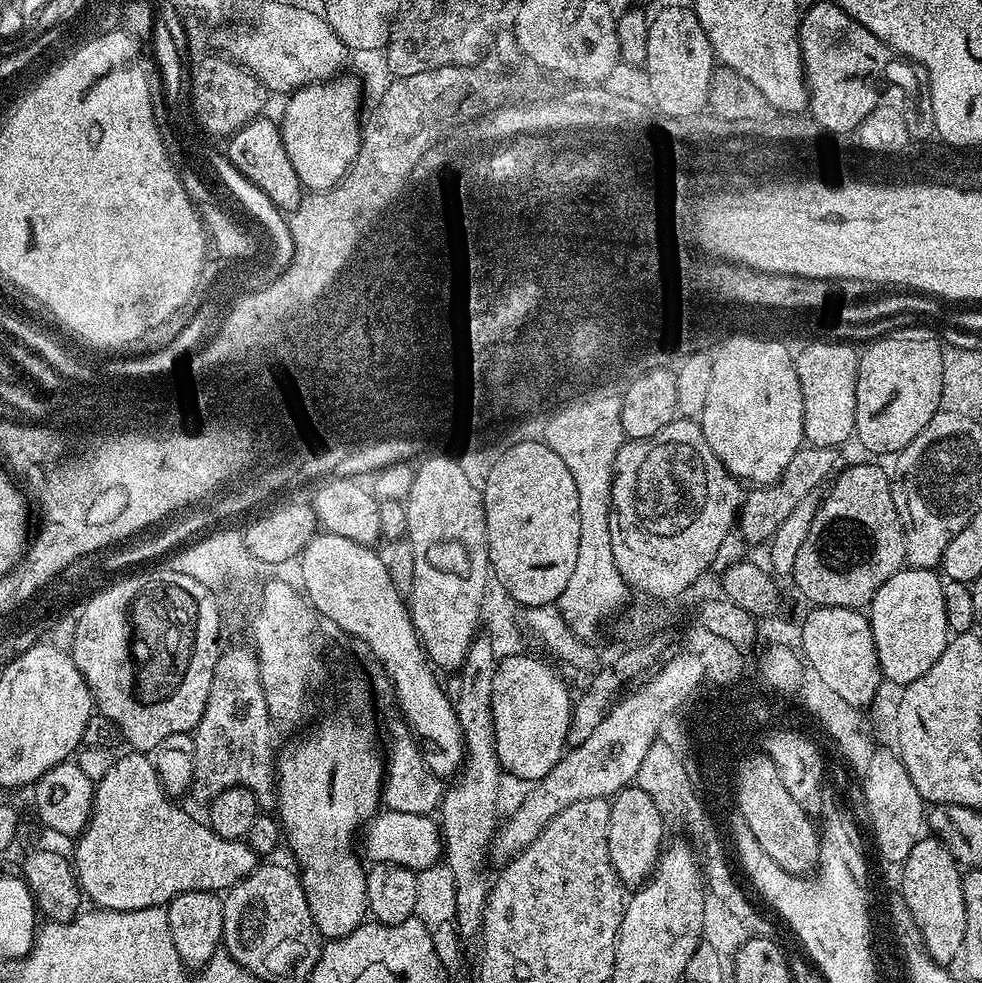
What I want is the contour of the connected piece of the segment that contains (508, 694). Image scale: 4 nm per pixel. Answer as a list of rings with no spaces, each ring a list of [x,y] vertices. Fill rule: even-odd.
[[[508,656],[495,665],[492,690],[492,729],[496,753],[500,767],[505,773],[517,776],[520,780],[535,782],[541,780],[559,762],[567,745],[567,732],[570,730],[574,696],[568,693],[568,684],[544,660],[532,656]]]

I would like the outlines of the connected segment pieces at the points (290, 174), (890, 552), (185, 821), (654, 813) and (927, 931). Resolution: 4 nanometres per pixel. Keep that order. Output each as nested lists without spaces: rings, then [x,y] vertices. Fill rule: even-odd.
[[[257,118],[242,126],[232,136],[227,137],[226,153],[235,169],[248,178],[254,186],[262,190],[278,211],[290,214],[298,210],[306,189],[300,183],[298,174],[294,174],[294,166],[290,162],[290,154],[286,154],[286,146],[282,142],[279,123],[275,119]]]
[[[852,464],[841,474],[840,480],[834,480],[835,479],[831,481],[831,484],[833,484],[832,489],[828,492],[828,497],[825,495],[823,499],[821,499],[820,506],[817,508],[814,518],[810,522],[807,532],[804,534],[802,548],[798,550],[798,556],[794,558],[794,566],[790,573],[790,580],[796,583],[797,590],[809,600],[809,605],[822,608],[855,608],[857,610],[864,610],[871,605],[876,591],[883,586],[895,572],[899,572],[901,568],[905,567],[904,527],[900,525],[898,510],[894,506],[894,498],[892,497],[890,476],[885,469],[883,472],[876,464]]]
[[[135,750],[129,751],[127,754],[129,756],[117,755],[113,759],[110,770],[106,770],[106,774],[101,780],[95,781],[92,793],[92,817],[88,819],[88,825],[75,841],[74,867],[76,869],[76,881],[80,883],[81,893],[87,899],[89,896],[95,907],[114,910],[115,912],[129,912],[130,910],[146,910],[147,908],[166,906],[174,897],[183,892],[214,892],[220,894],[235,886],[236,883],[257,868],[258,857],[256,851],[247,842],[222,838],[217,832],[213,832],[203,819],[195,820],[186,809],[179,808],[178,805],[173,803],[175,801],[166,794],[153,761],[147,755]]]
[[[629,786],[611,797],[608,845],[610,862],[621,884],[639,886],[652,875],[656,861],[660,859],[660,853],[666,844],[664,827],[664,815],[658,810],[658,806],[654,806],[654,798],[646,794],[646,790]]]
[[[921,838],[904,859],[899,872],[898,887],[904,893],[904,904],[923,931],[926,950],[938,963],[951,965],[951,960],[961,955],[966,930],[966,902],[961,865],[942,841]]]

